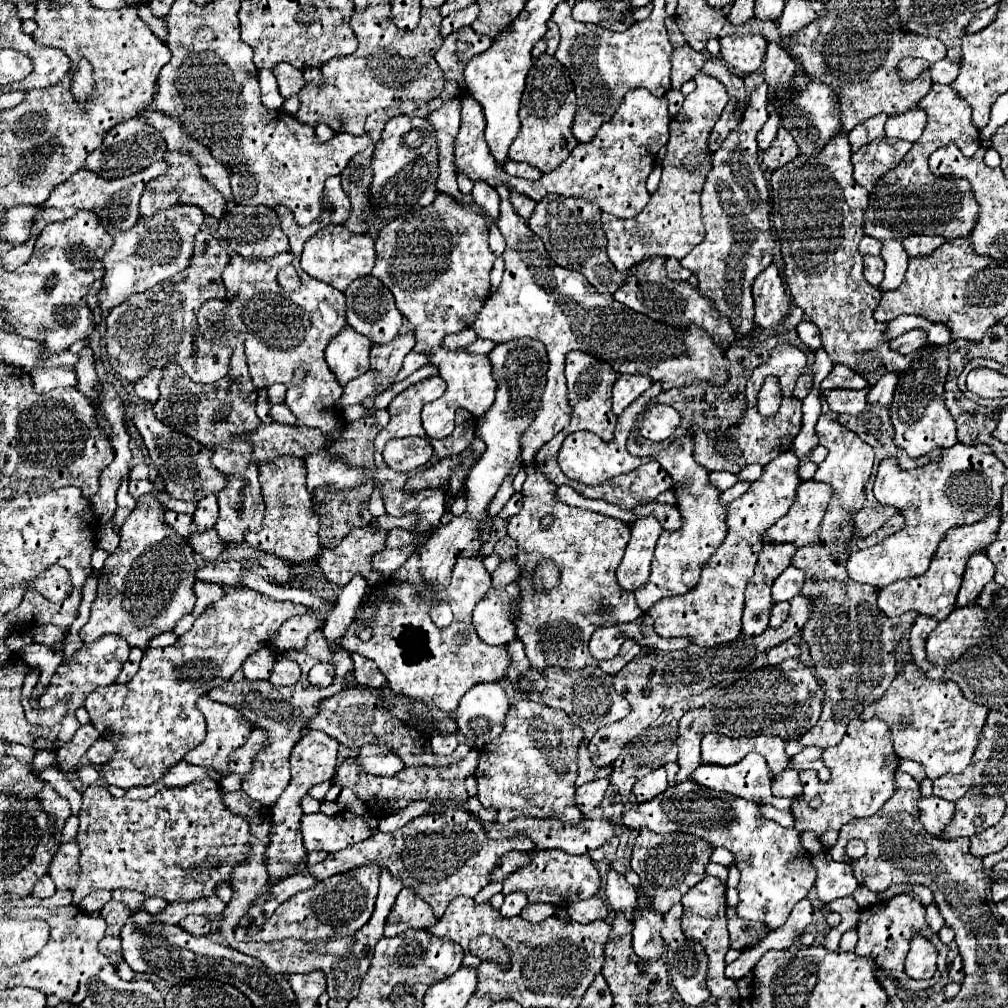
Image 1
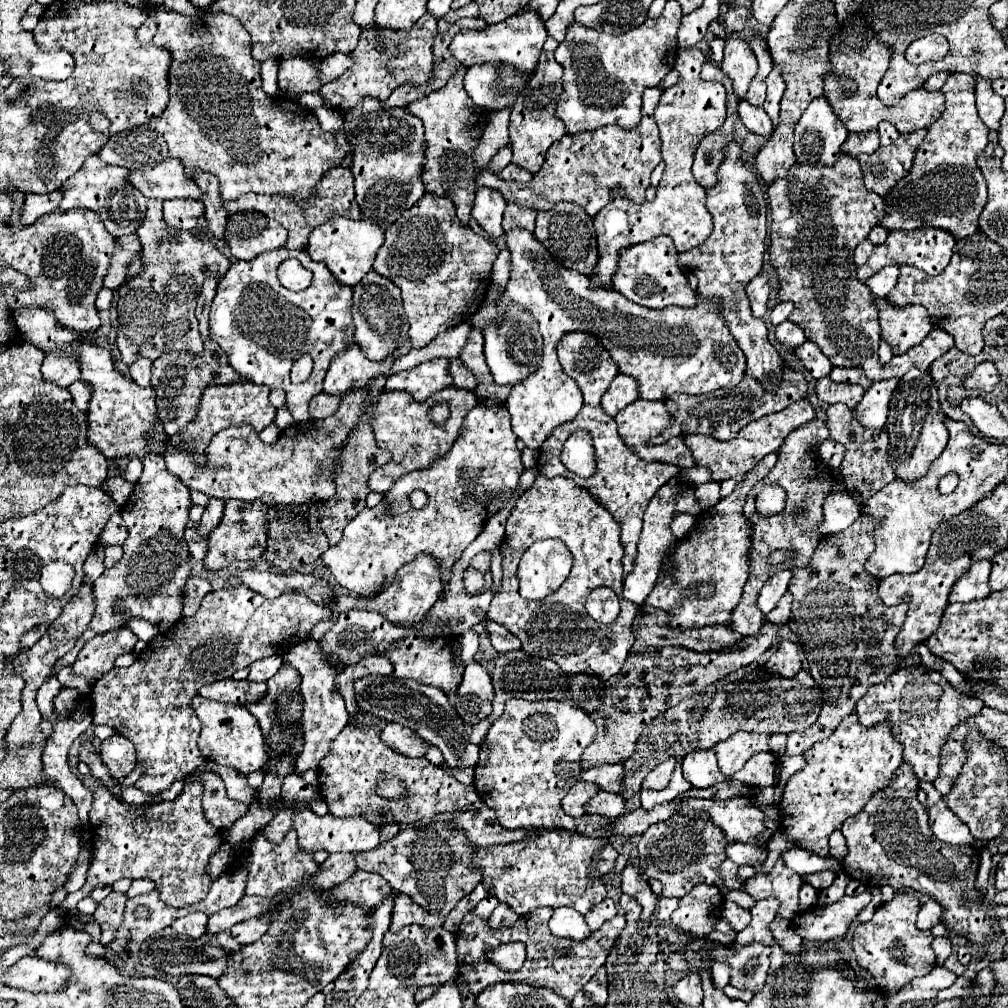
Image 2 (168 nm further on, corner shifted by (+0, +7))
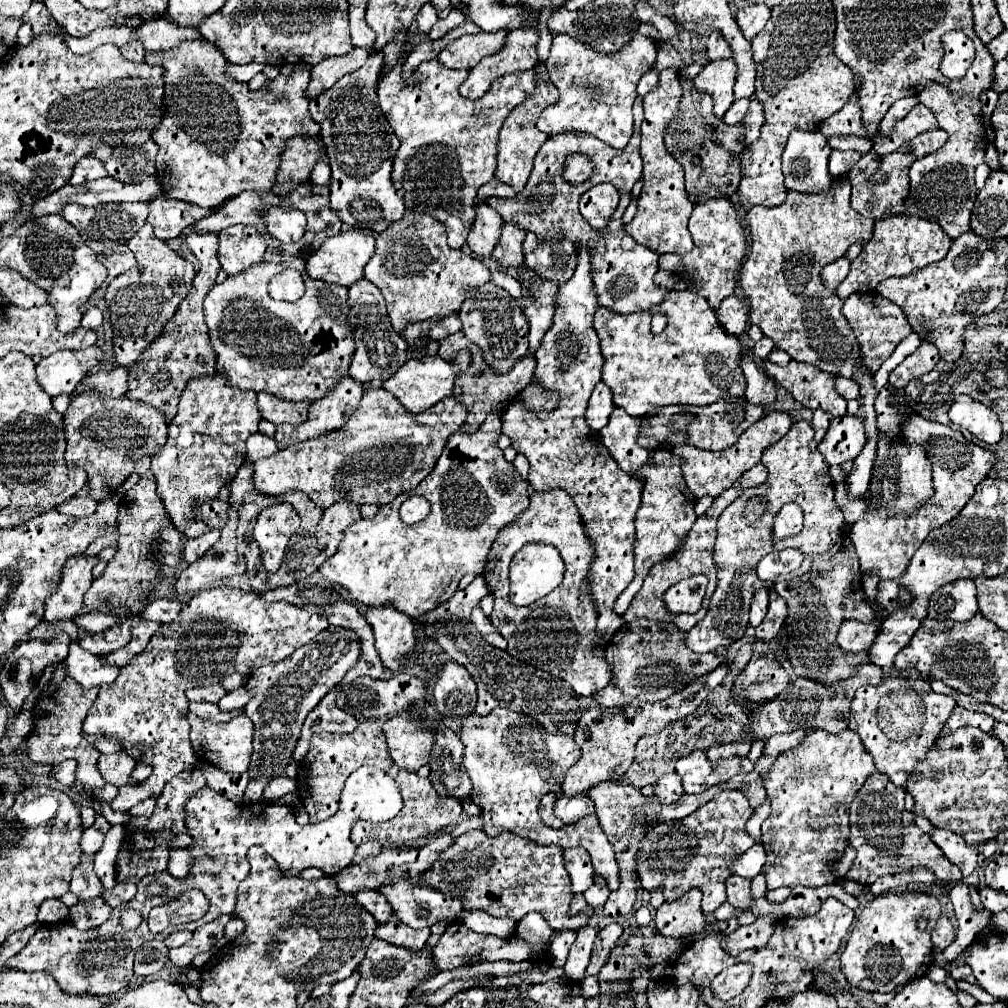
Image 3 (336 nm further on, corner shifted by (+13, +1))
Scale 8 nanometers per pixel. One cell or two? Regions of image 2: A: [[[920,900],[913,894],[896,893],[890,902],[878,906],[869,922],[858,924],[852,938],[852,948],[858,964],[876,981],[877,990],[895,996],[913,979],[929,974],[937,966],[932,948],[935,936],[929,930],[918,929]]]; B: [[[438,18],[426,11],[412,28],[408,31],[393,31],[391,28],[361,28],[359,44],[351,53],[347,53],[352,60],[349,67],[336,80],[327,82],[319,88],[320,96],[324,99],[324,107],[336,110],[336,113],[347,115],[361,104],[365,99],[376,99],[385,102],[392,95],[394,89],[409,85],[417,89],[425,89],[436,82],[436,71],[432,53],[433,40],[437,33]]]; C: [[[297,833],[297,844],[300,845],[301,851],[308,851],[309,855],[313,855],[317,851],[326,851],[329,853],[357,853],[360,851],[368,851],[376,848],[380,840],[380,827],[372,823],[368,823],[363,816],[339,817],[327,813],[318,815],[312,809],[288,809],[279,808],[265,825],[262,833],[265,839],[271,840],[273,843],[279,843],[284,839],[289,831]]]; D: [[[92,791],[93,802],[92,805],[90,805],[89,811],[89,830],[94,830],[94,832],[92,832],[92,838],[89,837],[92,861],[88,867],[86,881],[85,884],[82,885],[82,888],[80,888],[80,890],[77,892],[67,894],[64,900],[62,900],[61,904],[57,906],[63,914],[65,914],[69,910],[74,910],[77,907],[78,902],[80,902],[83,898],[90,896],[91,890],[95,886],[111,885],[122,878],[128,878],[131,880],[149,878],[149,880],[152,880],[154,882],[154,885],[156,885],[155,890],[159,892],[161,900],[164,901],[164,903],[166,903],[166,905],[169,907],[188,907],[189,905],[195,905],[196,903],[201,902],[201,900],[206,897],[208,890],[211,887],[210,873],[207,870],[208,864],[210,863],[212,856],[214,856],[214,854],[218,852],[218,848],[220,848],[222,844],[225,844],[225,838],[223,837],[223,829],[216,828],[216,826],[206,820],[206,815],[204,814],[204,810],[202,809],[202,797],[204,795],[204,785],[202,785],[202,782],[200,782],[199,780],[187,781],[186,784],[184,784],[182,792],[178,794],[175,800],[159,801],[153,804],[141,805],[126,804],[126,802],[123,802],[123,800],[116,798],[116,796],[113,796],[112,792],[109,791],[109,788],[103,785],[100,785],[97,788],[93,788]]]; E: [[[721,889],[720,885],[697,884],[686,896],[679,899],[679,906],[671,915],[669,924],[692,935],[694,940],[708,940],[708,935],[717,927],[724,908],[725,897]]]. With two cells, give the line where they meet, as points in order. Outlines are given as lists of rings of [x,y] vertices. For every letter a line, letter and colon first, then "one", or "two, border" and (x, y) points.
A: one
B: one
C: one
D: one
E: one

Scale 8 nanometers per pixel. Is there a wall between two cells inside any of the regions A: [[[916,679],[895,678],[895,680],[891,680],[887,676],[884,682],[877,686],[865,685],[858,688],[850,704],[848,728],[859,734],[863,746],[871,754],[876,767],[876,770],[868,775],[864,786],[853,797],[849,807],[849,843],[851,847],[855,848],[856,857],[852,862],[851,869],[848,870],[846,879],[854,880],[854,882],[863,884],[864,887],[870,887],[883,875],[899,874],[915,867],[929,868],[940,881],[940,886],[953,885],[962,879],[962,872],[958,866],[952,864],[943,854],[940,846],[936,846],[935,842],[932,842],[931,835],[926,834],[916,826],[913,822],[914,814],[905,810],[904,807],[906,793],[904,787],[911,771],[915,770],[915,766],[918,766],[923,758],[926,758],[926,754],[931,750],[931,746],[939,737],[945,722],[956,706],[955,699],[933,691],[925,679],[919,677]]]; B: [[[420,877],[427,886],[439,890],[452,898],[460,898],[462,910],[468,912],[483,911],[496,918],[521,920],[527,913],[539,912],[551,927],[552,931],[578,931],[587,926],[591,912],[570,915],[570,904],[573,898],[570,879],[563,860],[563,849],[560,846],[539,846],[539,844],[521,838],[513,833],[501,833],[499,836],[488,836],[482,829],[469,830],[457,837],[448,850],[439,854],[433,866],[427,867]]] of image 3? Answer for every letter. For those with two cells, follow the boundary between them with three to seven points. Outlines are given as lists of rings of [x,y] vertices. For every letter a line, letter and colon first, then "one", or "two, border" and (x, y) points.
A: two, border (876, 769), (884, 773), (896, 785), (903, 787)
B: one

